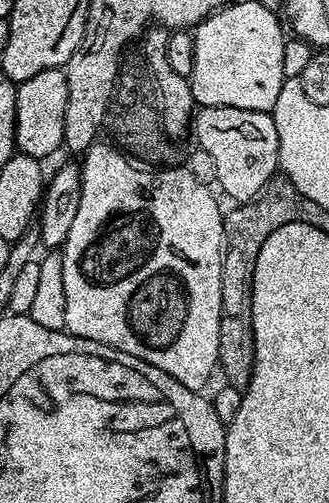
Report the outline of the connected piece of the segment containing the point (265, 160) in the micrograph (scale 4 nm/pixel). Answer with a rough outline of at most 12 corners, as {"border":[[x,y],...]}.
{"border":[[200,107],[224,194],[254,201],[279,168],[271,112]]}

